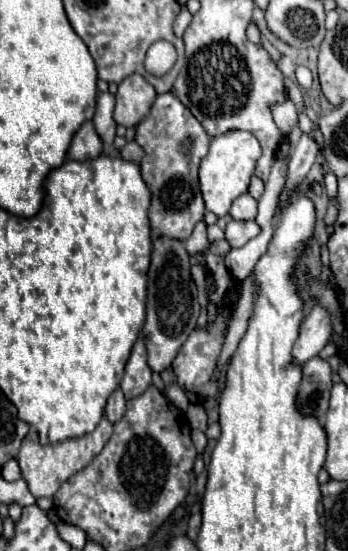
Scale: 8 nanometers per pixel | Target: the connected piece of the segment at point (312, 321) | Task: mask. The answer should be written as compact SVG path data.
M316 304L314 310L308 314L308 318L302 324L300 336L294 344L294 360L298 364L304 364L312 356L316 356L332 338L332 322L330 314L322 304Z

